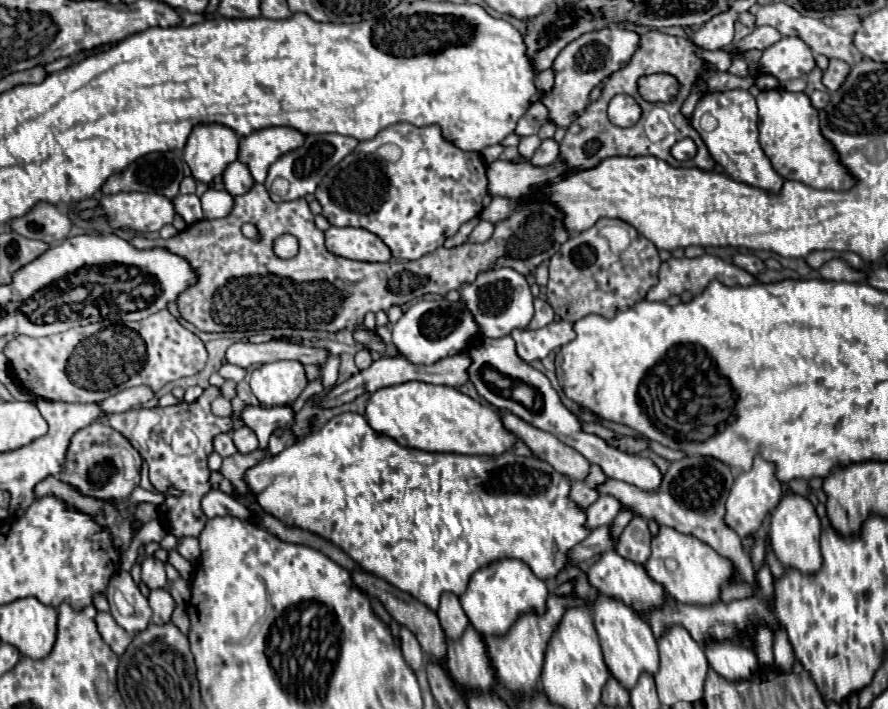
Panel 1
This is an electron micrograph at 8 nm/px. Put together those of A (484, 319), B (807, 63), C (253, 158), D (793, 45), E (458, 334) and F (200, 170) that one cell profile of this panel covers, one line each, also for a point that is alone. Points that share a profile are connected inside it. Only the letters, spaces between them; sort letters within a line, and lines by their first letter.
A
B D
C
E
F

